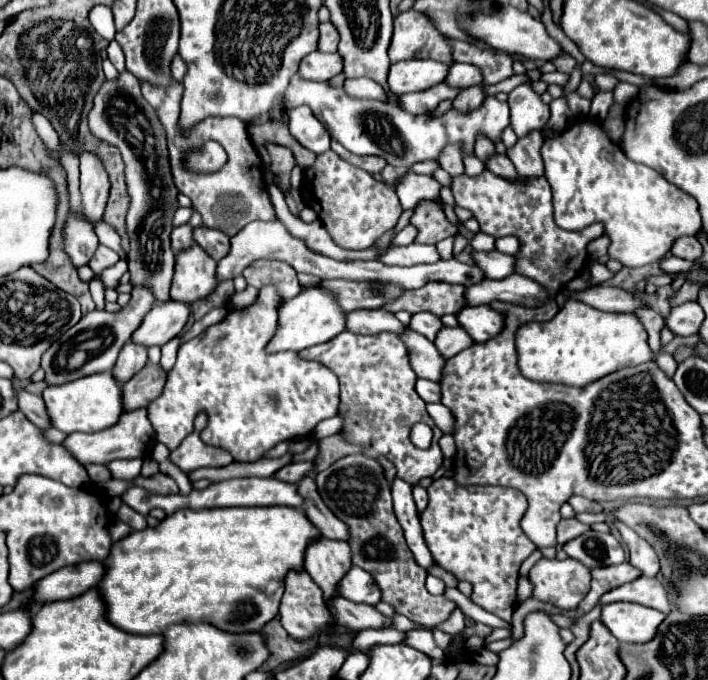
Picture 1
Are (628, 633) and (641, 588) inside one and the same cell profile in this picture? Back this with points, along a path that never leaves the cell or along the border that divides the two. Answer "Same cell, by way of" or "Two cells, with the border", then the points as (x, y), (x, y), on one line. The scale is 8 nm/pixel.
Two cells, with the border (603, 606), (610, 603), (630, 602), (645, 605), (667, 614)

